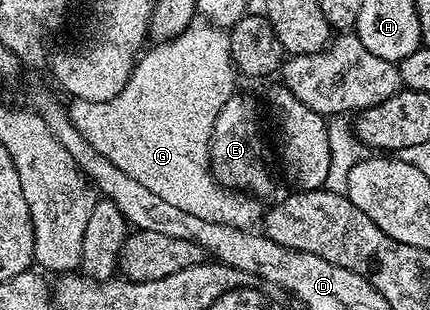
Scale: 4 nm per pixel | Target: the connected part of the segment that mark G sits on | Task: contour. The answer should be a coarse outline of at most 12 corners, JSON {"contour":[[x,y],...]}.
{"contour":[[195,20],[119,96],[67,109],[92,148],[172,207],[252,231],[213,179],[235,92],[228,33]]}

